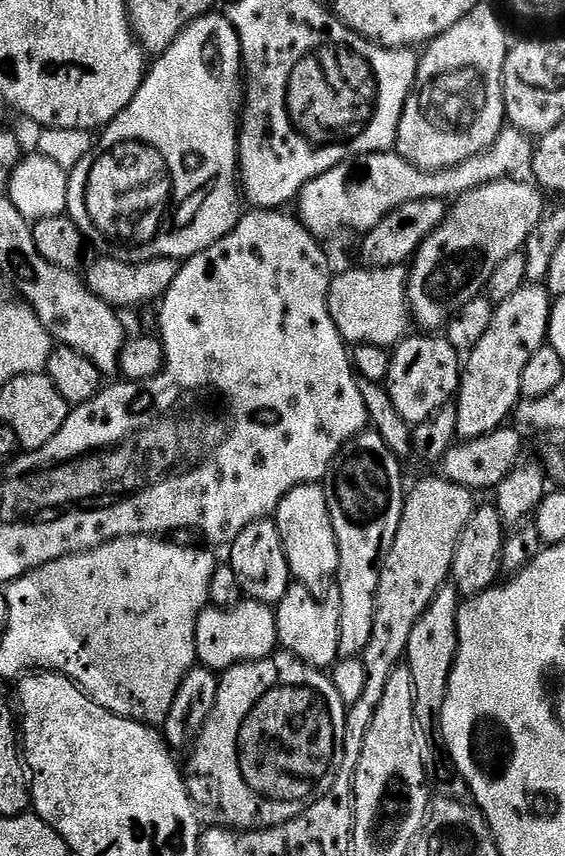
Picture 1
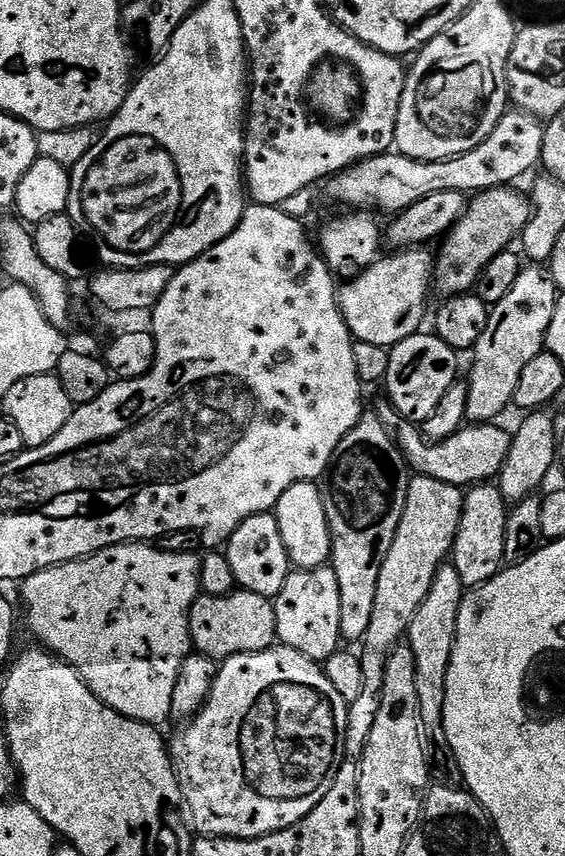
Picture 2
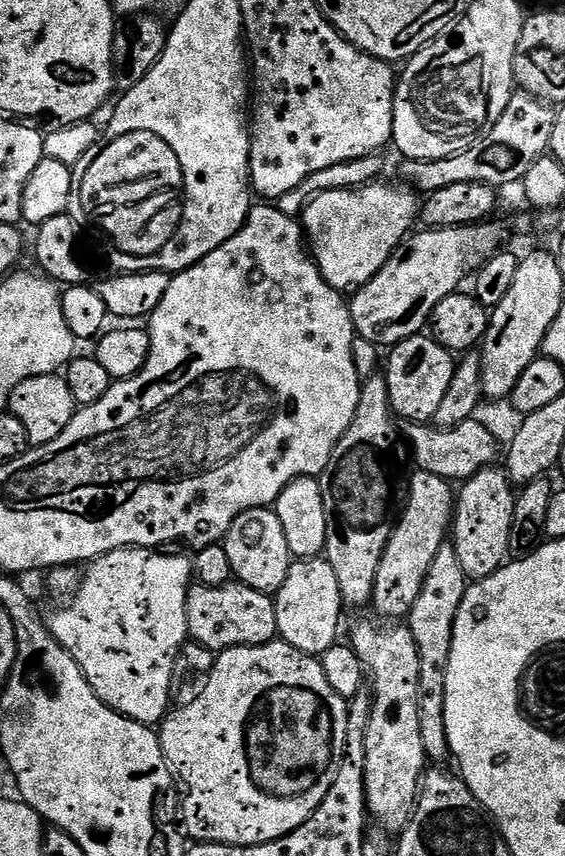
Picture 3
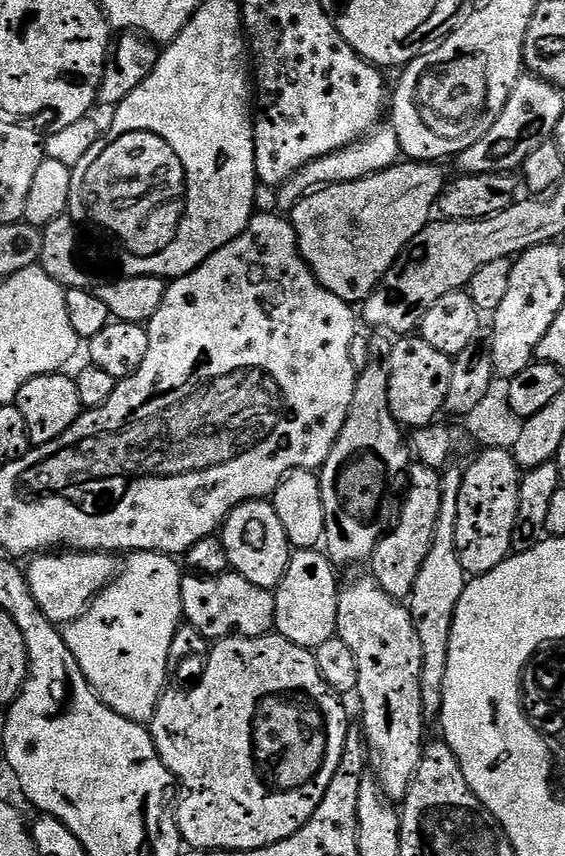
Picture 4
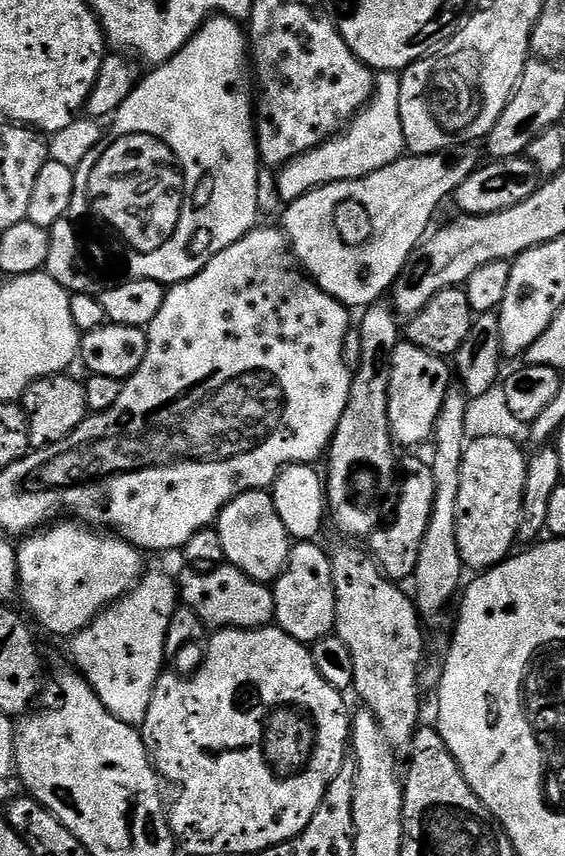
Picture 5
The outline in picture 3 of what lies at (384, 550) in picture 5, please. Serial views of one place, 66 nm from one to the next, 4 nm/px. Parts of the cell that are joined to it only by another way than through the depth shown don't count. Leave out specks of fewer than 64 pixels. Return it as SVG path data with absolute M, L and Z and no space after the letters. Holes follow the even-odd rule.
M419 470L411 473L406 484L406 499L397 519L395 528L390 534L390 542L382 554L382 562L378 562L378 574L372 591L371 607L376 607L375 615L396 622L407 617L414 606L418 594L422 590L422 582L426 582L426 570L430 570L430 562L434 562L434 554L446 543L454 519L454 488L449 481L438 478L438 474L430 474Z

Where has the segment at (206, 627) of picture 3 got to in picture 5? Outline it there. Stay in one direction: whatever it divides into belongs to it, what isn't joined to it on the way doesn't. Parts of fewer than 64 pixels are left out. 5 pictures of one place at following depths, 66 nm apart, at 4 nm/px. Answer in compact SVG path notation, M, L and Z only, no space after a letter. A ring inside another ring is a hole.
M216 566L211 570L184 570L178 576L178 596L183 607L194 610L209 629L267 628L276 619L276 598L273 589L252 580L240 568Z

